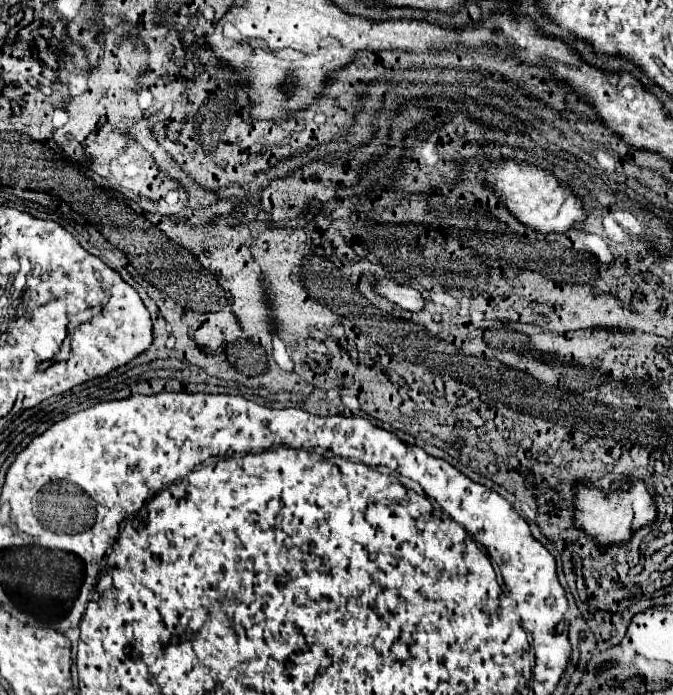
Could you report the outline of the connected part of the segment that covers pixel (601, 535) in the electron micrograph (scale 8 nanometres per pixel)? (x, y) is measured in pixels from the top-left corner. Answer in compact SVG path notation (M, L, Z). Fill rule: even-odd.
M628 481L630 489L620 491L614 489L612 493L602 493L600 489L594 489L586 483L578 483L574 487L576 493L576 525L586 531L586 535L598 543L600 547L612 545L612 543L628 543L630 535L638 529L648 525L656 519L656 507L652 497L648 495L642 481Z

